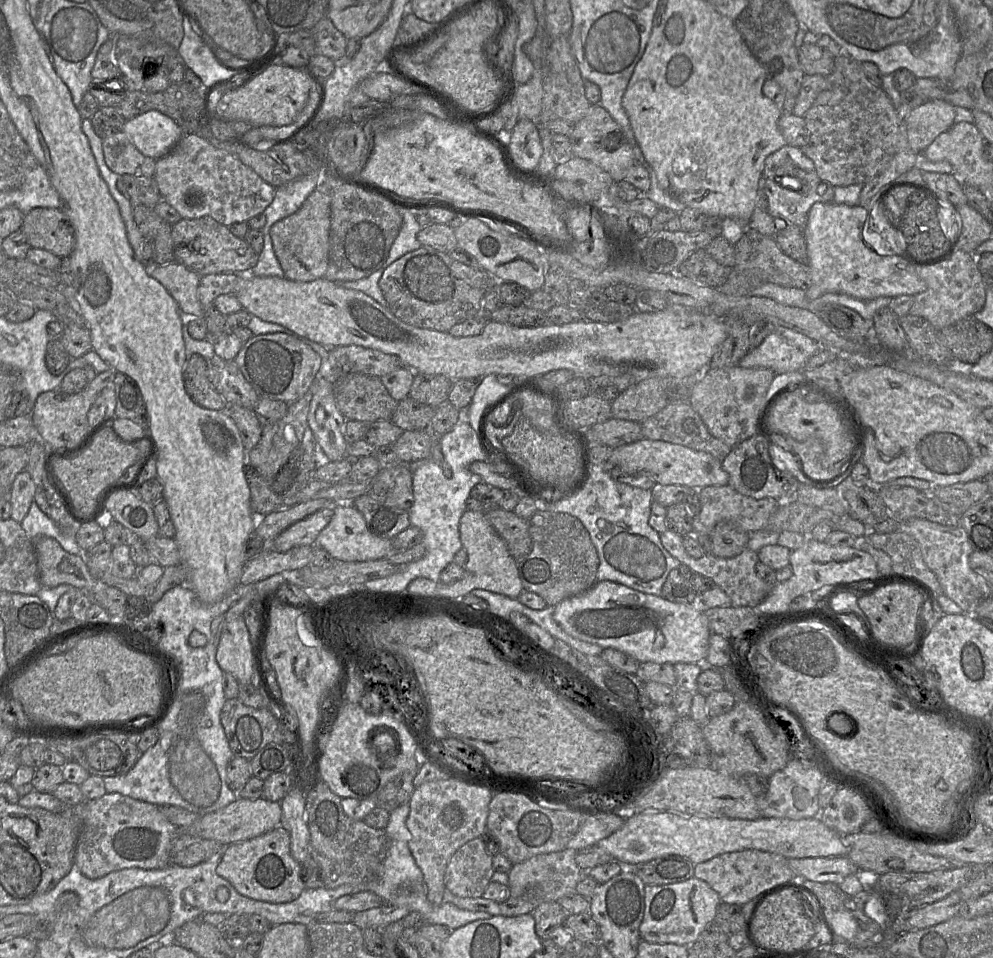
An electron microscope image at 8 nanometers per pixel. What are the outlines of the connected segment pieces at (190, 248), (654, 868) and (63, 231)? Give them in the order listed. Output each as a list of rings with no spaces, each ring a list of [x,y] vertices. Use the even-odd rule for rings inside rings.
[[[211,217],[182,218],[171,227],[174,261],[184,265],[200,277],[209,274],[250,274],[258,254],[241,238],[234,236],[228,227]]]
[[[679,855],[662,856],[644,863],[637,864],[636,866],[624,866],[624,867],[631,868],[631,870],[641,879],[644,885],[674,884],[674,883],[684,882],[694,877],[694,864],[689,859]]]
[[[36,207],[24,214],[21,231],[32,248],[47,250],[62,258],[72,254],[75,247],[73,226],[61,208]]]

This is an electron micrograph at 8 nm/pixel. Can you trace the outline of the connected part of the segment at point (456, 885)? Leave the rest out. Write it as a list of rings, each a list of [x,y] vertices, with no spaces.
[[[483,838],[472,839],[448,861],[443,879],[445,889],[459,897],[483,897],[493,872],[492,857]]]

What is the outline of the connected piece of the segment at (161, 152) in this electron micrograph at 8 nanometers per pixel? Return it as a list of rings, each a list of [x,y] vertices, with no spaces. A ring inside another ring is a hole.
[[[157,110],[126,120],[122,131],[143,155],[155,160],[166,155],[184,135],[173,119]]]

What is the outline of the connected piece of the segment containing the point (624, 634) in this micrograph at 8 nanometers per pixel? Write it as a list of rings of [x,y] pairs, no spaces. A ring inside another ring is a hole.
[[[599,581],[593,588],[563,600],[554,607],[554,620],[572,637],[596,644],[602,649],[613,648],[635,658],[639,663],[692,663],[702,665],[709,650],[712,634],[705,612],[692,606],[671,602],[662,596],[643,593],[612,581]]]

